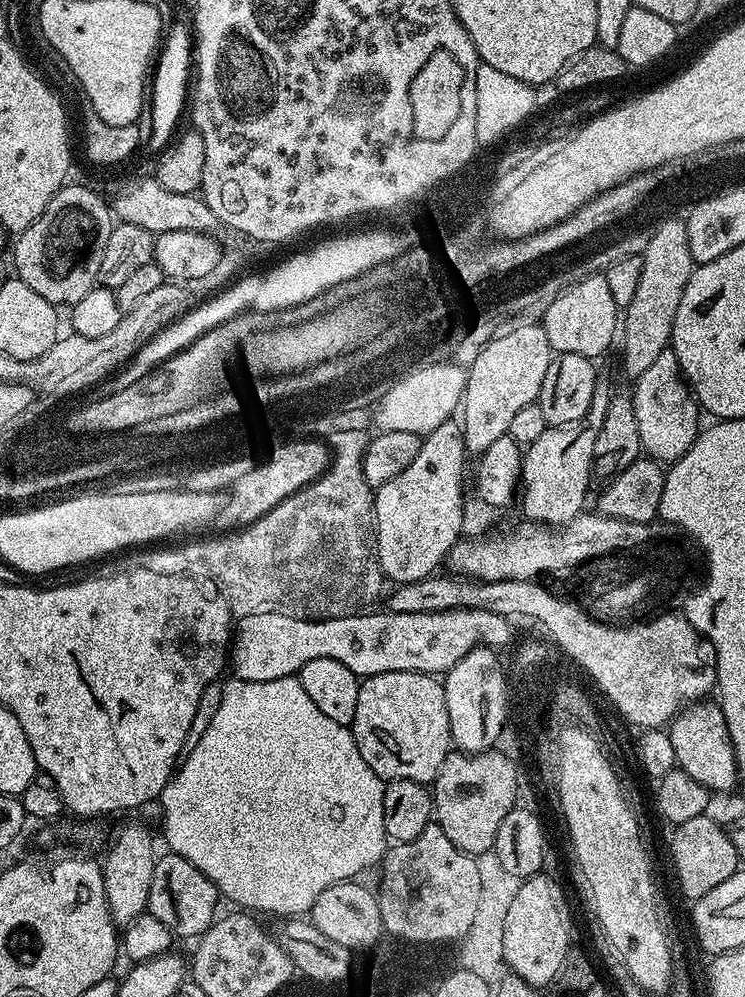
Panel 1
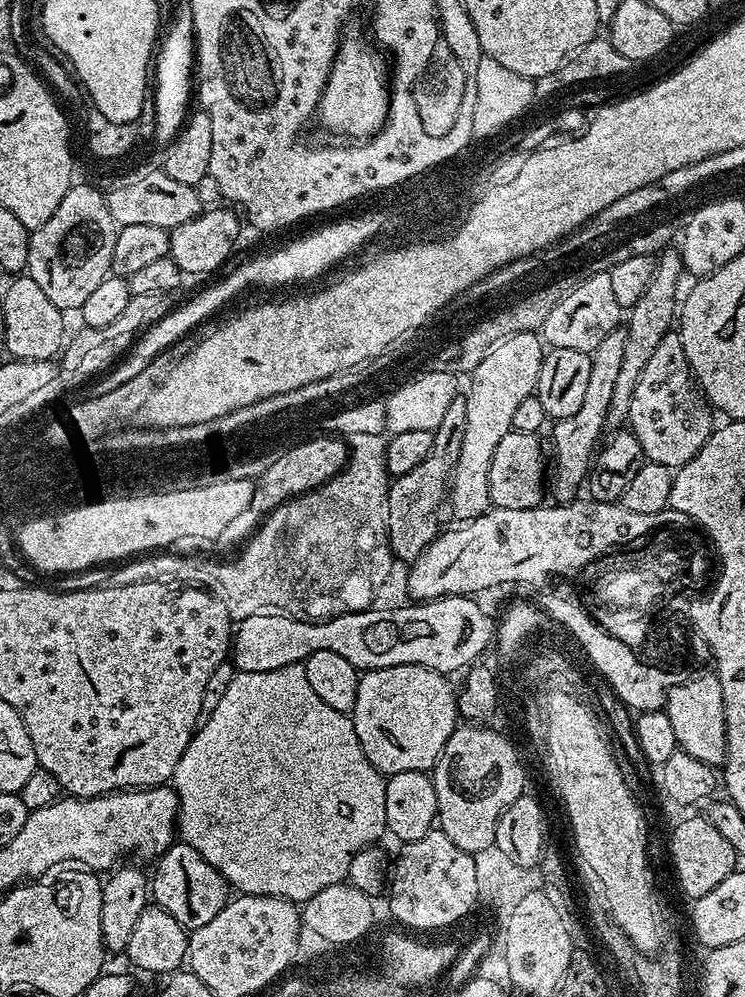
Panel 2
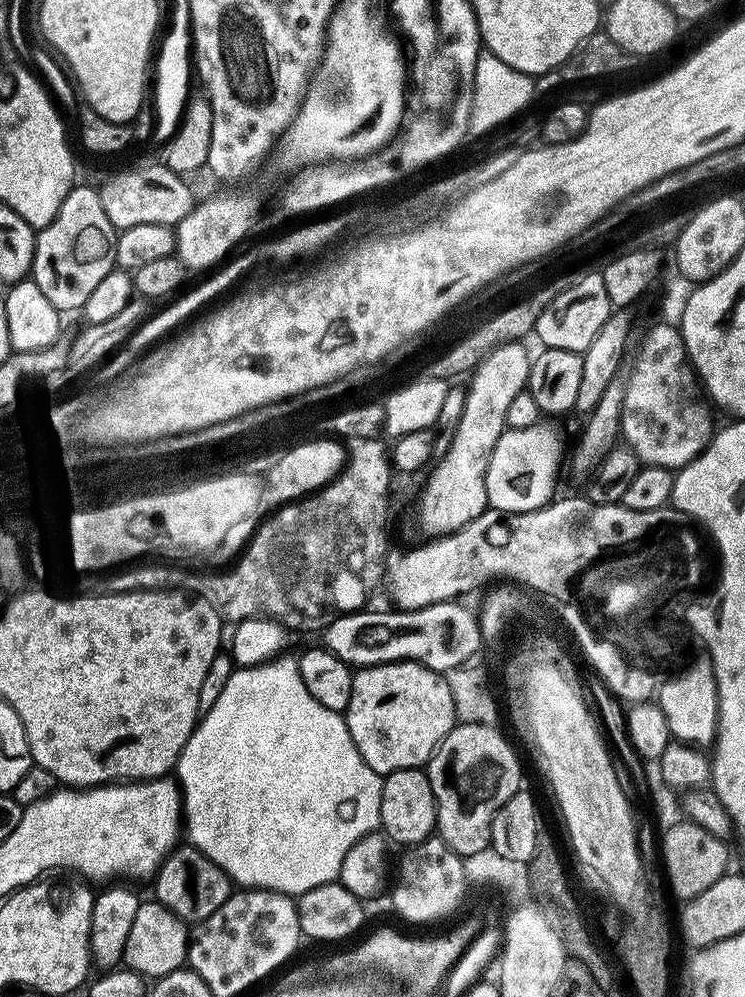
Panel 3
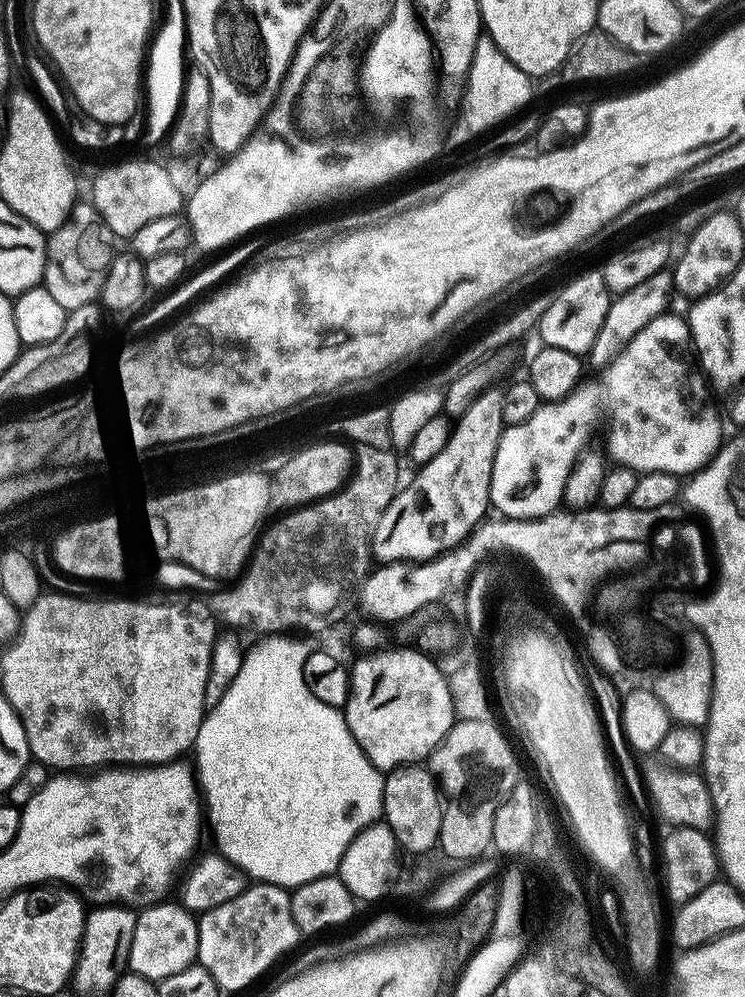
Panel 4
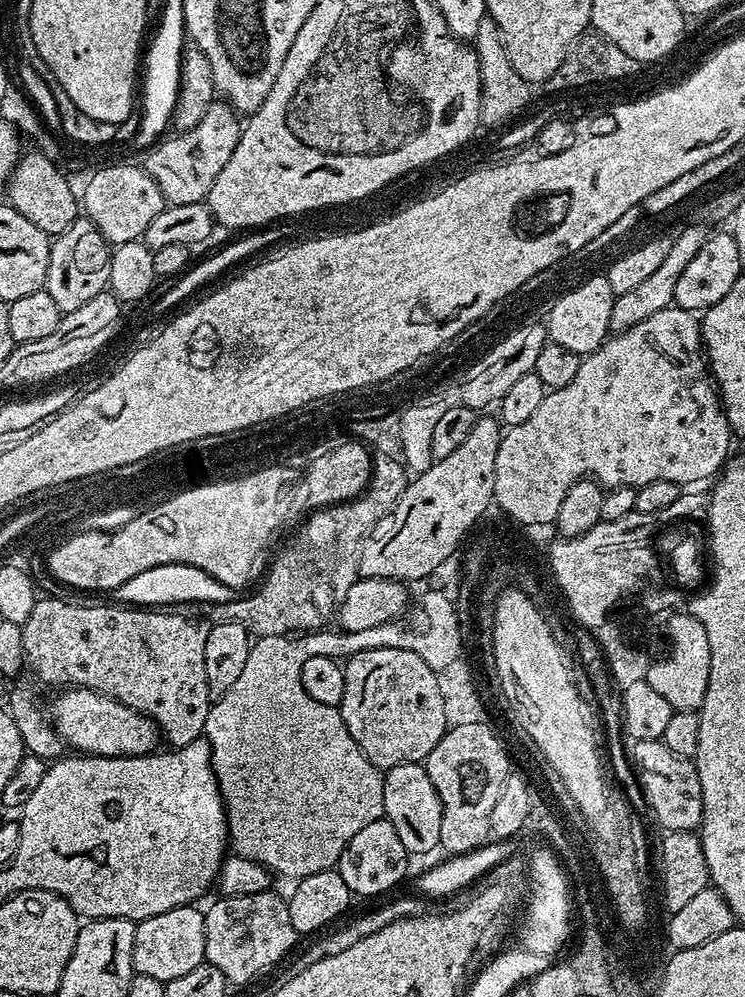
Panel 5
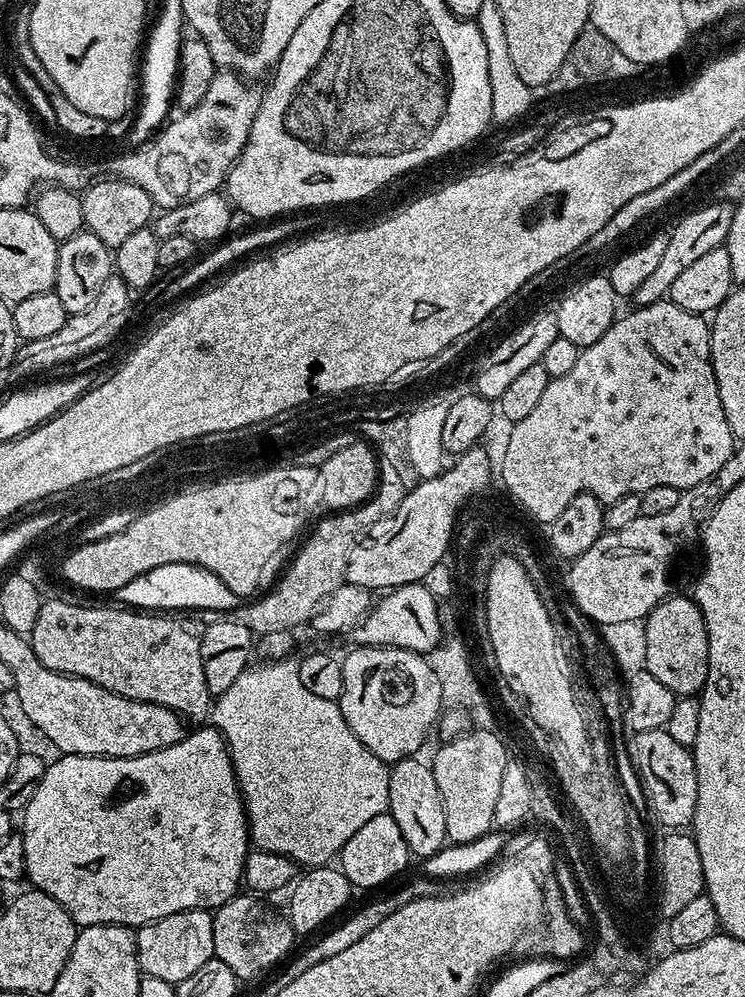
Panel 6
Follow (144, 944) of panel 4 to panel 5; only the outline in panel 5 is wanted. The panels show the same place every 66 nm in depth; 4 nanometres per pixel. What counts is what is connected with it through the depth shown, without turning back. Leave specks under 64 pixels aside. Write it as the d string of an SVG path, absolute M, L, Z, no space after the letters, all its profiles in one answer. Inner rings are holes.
M196 906L171 908L166 914L154 914L136 925L132 967L135 975L158 978L162 981L182 978L182 974L194 970L194 966L205 963L206 930L204 912Z

